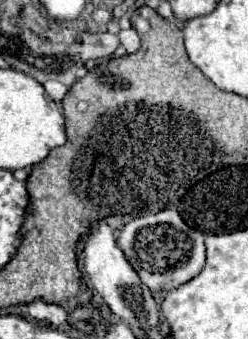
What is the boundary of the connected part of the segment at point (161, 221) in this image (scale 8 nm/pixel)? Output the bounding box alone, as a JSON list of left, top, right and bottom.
[118,210,206,292]

